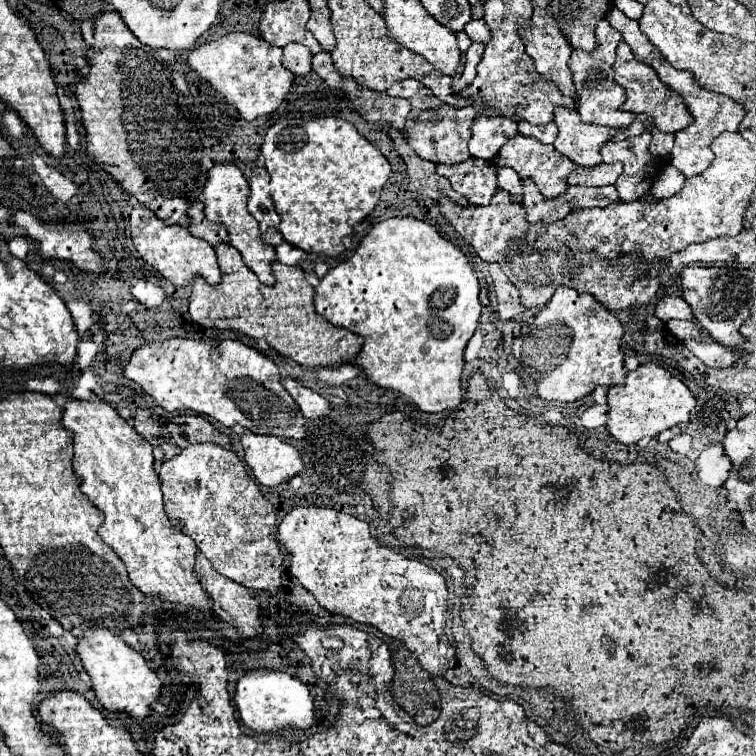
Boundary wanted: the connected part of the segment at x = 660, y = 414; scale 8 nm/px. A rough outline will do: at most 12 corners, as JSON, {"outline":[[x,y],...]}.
{"outline":[[656,363],[608,389],[608,431],[632,445],[688,421],[696,399]]}

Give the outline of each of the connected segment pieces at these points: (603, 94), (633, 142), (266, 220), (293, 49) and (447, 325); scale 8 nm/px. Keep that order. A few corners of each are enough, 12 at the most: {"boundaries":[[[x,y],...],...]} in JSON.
{"boundaries":[[[606,19],[598,47],[574,51],[572,67],[584,123],[622,131],[636,113],[612,65],[622,35]],[[652,133],[600,149],[602,163],[620,161],[616,181],[624,203],[642,199],[658,177],[648,149]],[[268,172],[250,177],[248,211],[264,243],[284,243],[268,193]],[[300,43],[284,47],[282,65],[294,75],[312,71],[312,53]],[[392,217],[314,305],[364,337],[354,365],[420,411],[462,401],[476,273]]]}

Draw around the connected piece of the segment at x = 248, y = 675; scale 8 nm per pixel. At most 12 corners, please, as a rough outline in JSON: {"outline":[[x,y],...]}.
{"outline":[[248,669],[234,703],[258,733],[308,729],[308,687],[286,671]]}

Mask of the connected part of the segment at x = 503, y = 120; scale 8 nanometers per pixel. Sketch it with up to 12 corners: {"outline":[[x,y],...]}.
{"outline":[[480,113],[472,123],[472,157],[492,159],[518,133],[504,115]]}

